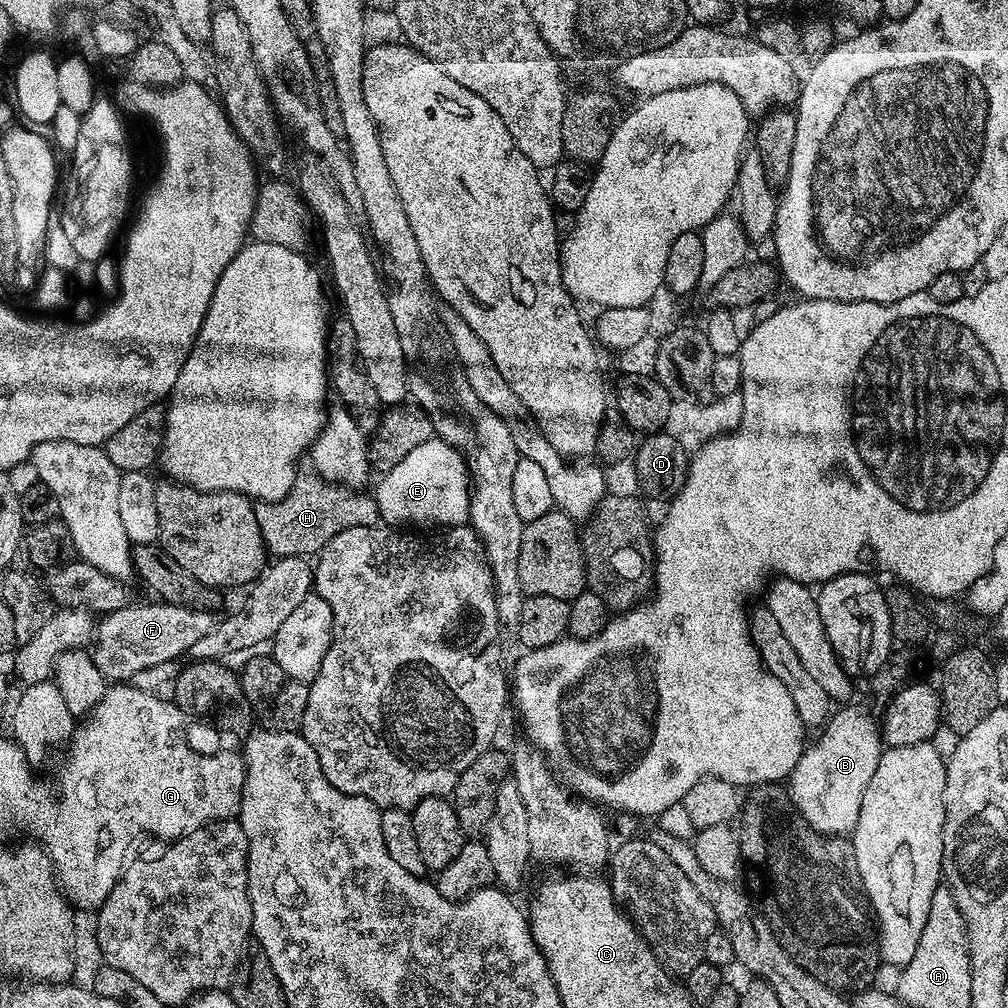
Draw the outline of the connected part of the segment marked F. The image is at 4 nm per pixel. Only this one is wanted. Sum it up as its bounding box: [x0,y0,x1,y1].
[91,602,214,682]

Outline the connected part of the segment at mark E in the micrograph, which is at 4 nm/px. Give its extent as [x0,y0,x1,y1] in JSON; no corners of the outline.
[374,438,472,526]

